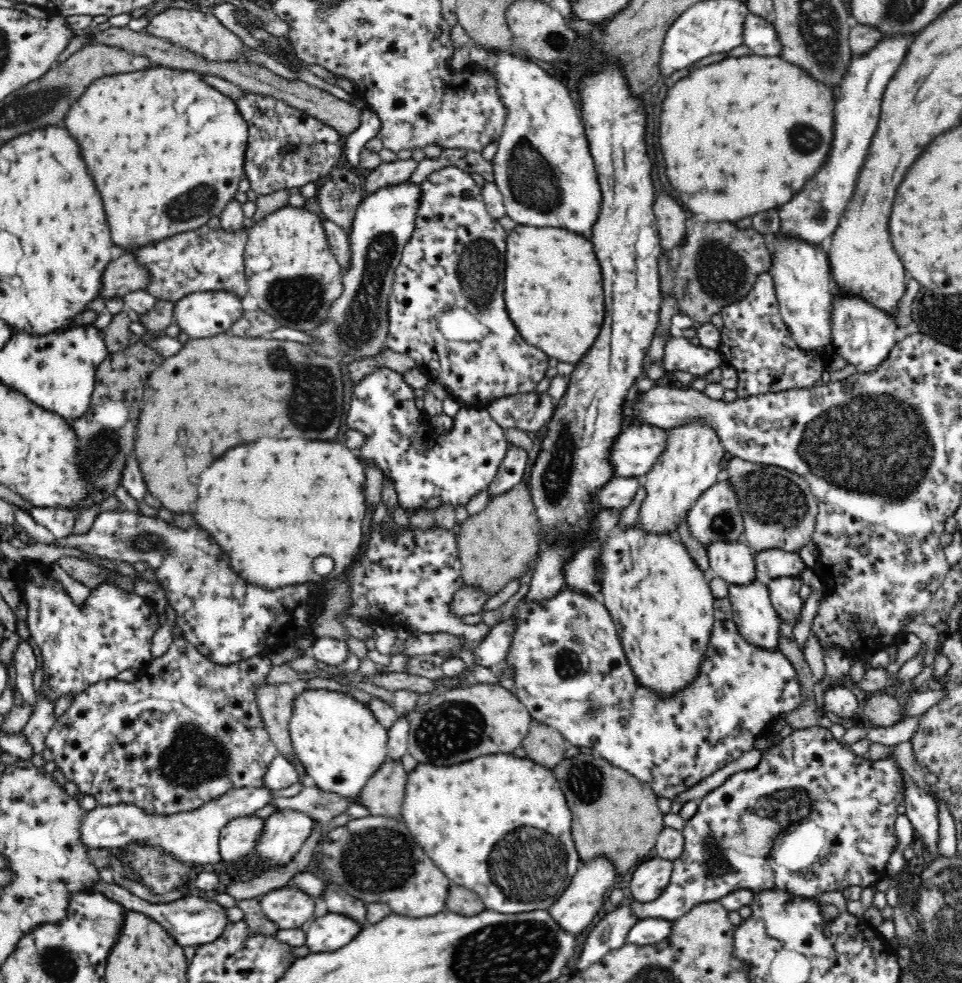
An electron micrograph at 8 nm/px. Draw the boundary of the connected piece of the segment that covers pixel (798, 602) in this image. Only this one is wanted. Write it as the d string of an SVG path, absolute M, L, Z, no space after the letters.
M780 576L780 578L771 578L767 584L769 588L769 597L777 613L786 620L786 622L796 622L802 610L802 600L798 595L802 580L799 576Z

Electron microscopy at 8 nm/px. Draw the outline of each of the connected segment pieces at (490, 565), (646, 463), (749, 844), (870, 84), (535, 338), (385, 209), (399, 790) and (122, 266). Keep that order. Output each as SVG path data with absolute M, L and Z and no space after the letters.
M518 482L508 492L492 496L482 512L469 514L460 524L457 545L464 584L478 586L492 596L500 592L508 580L519 578L528 570L540 546L544 545L540 538L539 517L532 502L529 485Z
M646 424L623 427L611 447L608 465L614 477L643 476L659 460L665 450L667 430Z
M814 725L792 731L780 742L764 751L759 762L753 768L733 774L723 784L700 799L696 814L686 821L682 830L685 838L684 850L677 859L674 859L673 872L667 888L659 898L656 898L656 901L646 904L635 901L630 905L630 909L642 919L656 917L674 921L702 902L719 901L724 896L739 889L749 889L754 891L755 894L764 890L784 891L798 897L811 898L816 894L844 891L849 886L862 886L863 890L873 885L876 886L877 883L888 876L886 868L888 858L892 854L892 848L896 846L896 843L894 843L896 842L894 824L898 815L896 808L903 804L906 792L902 773L904 771L899 767L896 757L892 753L876 760L870 759L867 755L858 756L847 745L834 739L828 728Z
M898 34L890 38L882 38L876 48L868 50L868 54L854 56L846 66L844 77L837 87L838 100L834 109L834 138L832 154L828 162L818 174L804 185L804 188L794 195L792 200L780 205L777 209L781 220L781 233L791 234L809 241L810 244L821 246L827 243L838 226L838 220L850 202L852 192L857 184L860 170L866 160L872 137L878 128L881 113L881 102L886 90L886 84L900 68L906 58L906 48L912 44L912 34Z
M516 225L507 235L506 310L530 345L559 362L578 364L604 322L604 294L593 242L564 228Z
M410 180L365 193L349 232L352 260L350 268L343 273L342 294L331 306L323 325L310 333L314 338L322 340L322 344L314 345L315 351L322 356L341 360L342 354L350 354L360 358L382 352L386 348L388 298L402 251L415 229L421 196L421 185L410 183Z
M387 756L376 773L368 778L357 801L363 804L372 816L398 816L408 773L401 760L391 760Z
M126 253L105 266L98 297L104 300L122 297L129 292L146 288L148 282L150 273L132 255Z

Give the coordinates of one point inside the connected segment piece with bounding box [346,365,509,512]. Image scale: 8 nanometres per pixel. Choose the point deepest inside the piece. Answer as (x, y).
(427, 466)

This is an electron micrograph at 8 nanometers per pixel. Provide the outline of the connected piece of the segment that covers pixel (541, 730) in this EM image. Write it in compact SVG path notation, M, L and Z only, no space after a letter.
M536 720L530 723L528 734L521 742L530 760L549 769L554 769L564 759L565 744L562 733Z

